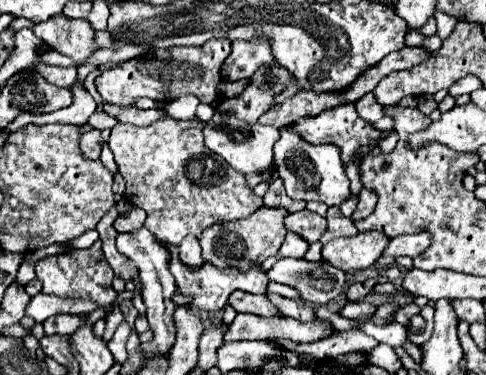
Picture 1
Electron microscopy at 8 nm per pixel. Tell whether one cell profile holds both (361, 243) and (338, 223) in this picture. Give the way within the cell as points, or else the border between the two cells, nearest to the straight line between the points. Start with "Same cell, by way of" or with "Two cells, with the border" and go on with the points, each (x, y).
Two cells, with the border (324, 245), (327, 244), (329, 241), (335, 240), (336, 238), (352, 237), (356, 236), (356, 234), (359, 233)

